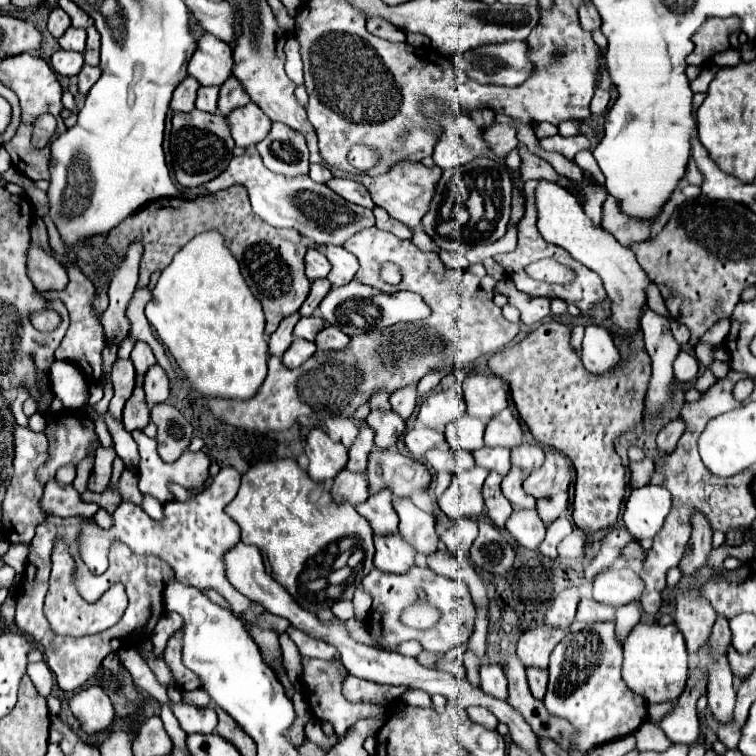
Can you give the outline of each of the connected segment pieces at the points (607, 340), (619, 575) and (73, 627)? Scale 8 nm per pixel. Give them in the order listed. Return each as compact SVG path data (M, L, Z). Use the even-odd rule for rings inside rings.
M601 326L585 328L585 338L583 338L579 356L581 356L583 366L595 374L607 372L619 362L619 350L611 334Z
M613 568L595 576L593 598L607 606L625 606L639 602L643 584L639 574L629 568Z
M58 540L52 552L52 569L49 578L49 592L45 598L45 616L51 624L51 628L57 634L71 634L71 636L83 636L83 634L95 634L99 630L107 630L115 626L125 608L128 605L128 597L125 594L125 586L121 582L115 582L95 604L88 604L78 593L74 585L75 562L68 550L68 546Z

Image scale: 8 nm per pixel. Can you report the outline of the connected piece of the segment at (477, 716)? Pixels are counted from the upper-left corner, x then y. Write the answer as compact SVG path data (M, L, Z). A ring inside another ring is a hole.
M469 706L469 708L467 708L467 714L469 714L469 718L471 718L473 722L477 722L477 724L481 724L481 726L485 726L485 728L495 728L495 726L499 724L499 720L495 718L495 714L489 712L489 710L483 708L483 706Z

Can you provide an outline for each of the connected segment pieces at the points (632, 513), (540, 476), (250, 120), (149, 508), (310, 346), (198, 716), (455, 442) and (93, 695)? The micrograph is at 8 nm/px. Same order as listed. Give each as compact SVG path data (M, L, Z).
M657 484L635 488L627 498L623 522L635 540L649 540L663 528L671 508L673 496L667 488Z
M549 448L545 452L543 466L527 476L523 488L535 498L547 498L555 492L567 490L569 484L571 484L571 464L567 456Z
M249 102L247 106L233 110L227 118L229 118L235 144L243 148L255 146L257 142L261 142L271 128L271 120L255 102Z
M144 495L142 509L153 518L153 520L163 520L163 505L158 500L153 500L151 496Z
M295 338L293 344L289 346L289 350L283 354L283 364L287 368L297 368L301 366L305 360L309 360L315 354L315 344L309 340L301 340Z
M179 702L179 704L171 704L171 710L185 734L193 734L193 732L211 734L217 726L217 714L213 708L197 708L197 706Z
M463 414L459 420L447 426L445 436L447 442L451 444L451 450L473 452L477 448L483 448L483 432L485 432L485 420Z
M91 684L69 700L73 716L81 722L81 730L89 736L109 730L113 724L113 704L101 684Z

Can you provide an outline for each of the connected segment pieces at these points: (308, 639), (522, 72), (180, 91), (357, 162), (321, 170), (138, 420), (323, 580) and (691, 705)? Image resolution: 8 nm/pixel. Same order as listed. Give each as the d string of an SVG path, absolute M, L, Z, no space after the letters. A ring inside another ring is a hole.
M289 628L287 634L291 636L291 640L297 644L301 656L307 656L307 658L321 658L321 660L331 660L335 656L335 648L323 640L317 640L297 628Z
M521 40L501 44L483 44L473 52L465 52L463 72L483 84L519 86L533 76L535 64L527 56L529 46Z
M187 76L177 88L175 88L175 94L173 94L173 100L171 100L171 110L177 110L177 112L189 112L195 108L195 98L197 98L197 80L193 80L191 76Z
M353 146L351 152L349 152L349 162L359 170L359 172L365 172L369 170L371 166L375 166L377 162L377 154L367 148L367 146Z
M311 164L311 170L309 170L309 176L315 180L315 182L327 182L333 178L331 170L323 164Z
M137 386L133 390L133 396L125 404L123 424L125 424L125 430L129 430L129 432L143 430L149 424L149 406L145 402L145 394L143 394L141 386Z
M293 458L249 468L241 478L237 496L227 504L225 512L239 524L241 542L253 544L263 552L269 574L309 612L317 612L327 604L327 576L339 560L349 560L355 552L361 554L353 580L343 582L341 598L353 598L357 580L373 566L375 548L369 522L351 504L333 502L331 492L323 484L315 484Z
M693 668L689 672L689 680L685 690L681 692L681 696L677 698L677 702L673 704L673 710L663 716L657 724L665 736L673 742L673 744L693 744L697 742L697 734L699 734L699 718L697 718L697 698L699 694L705 690L705 676L701 676L699 668Z

